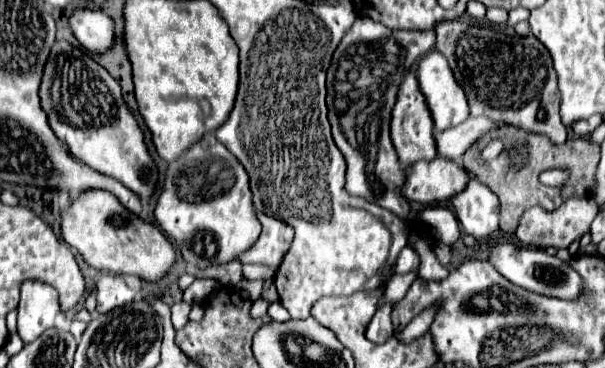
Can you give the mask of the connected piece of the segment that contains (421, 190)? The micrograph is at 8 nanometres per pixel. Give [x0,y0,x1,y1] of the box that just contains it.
[401,158,467,204]

